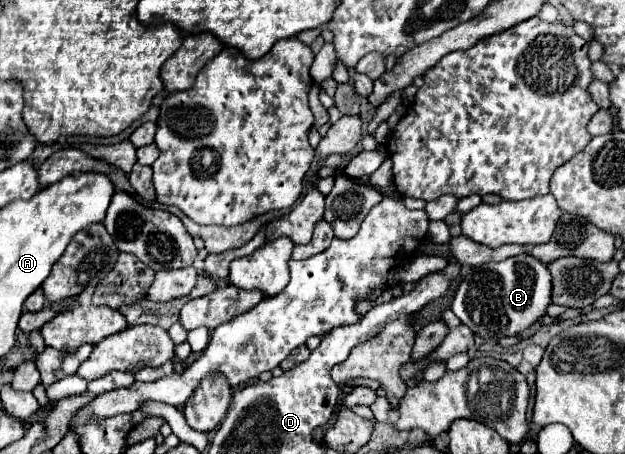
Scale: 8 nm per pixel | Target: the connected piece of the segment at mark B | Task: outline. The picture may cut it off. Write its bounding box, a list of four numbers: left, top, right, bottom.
[452,254,550,340]

